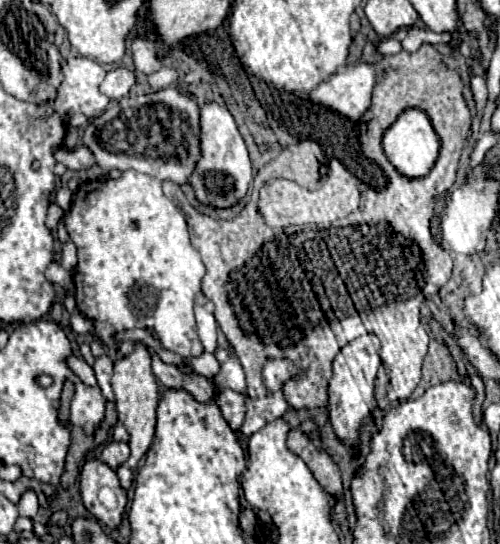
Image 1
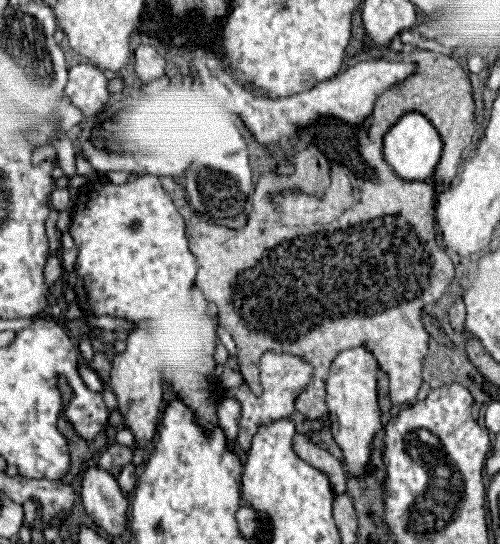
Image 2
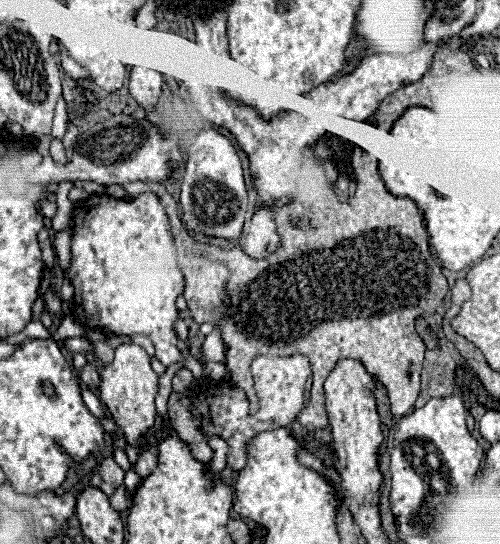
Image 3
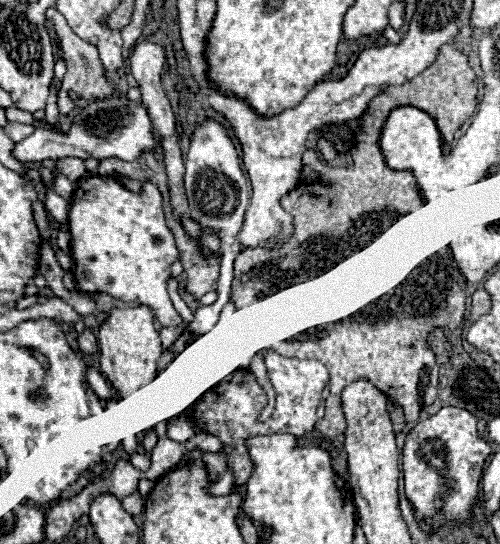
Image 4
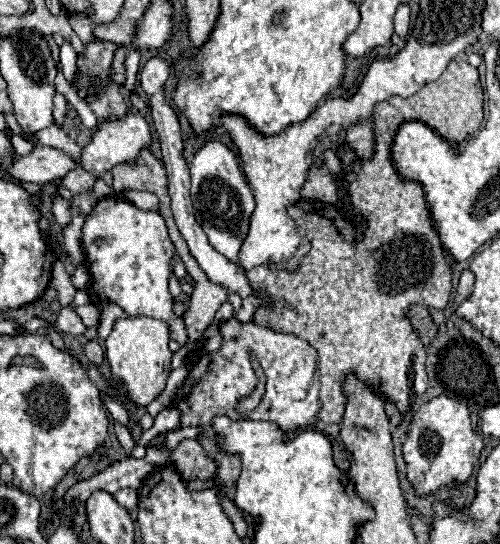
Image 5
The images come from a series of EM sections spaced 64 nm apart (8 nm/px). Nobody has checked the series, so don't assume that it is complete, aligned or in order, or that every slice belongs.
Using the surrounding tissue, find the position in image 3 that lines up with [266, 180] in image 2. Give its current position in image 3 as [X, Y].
[262, 188]

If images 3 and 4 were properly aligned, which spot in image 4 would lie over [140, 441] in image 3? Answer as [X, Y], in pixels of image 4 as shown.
[156, 438]

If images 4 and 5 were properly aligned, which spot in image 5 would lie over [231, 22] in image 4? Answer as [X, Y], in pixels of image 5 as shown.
[238, 33]

